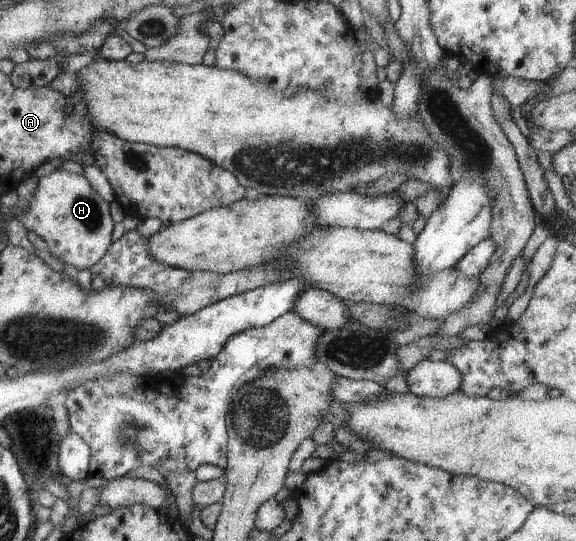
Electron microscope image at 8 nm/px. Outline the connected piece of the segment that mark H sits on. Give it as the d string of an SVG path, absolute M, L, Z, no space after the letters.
M57 170L38 180L36 189L28 205L18 214L17 218L29 233L35 233L48 244L48 251L59 261L67 262L78 270L90 269L99 262L111 246L114 221L109 213L109 203L105 202L96 190L92 189L88 179L83 175Z

